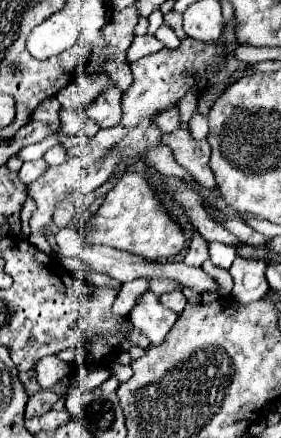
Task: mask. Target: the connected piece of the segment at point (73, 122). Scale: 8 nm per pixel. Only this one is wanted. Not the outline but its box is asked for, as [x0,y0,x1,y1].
[60,108,86,136]

